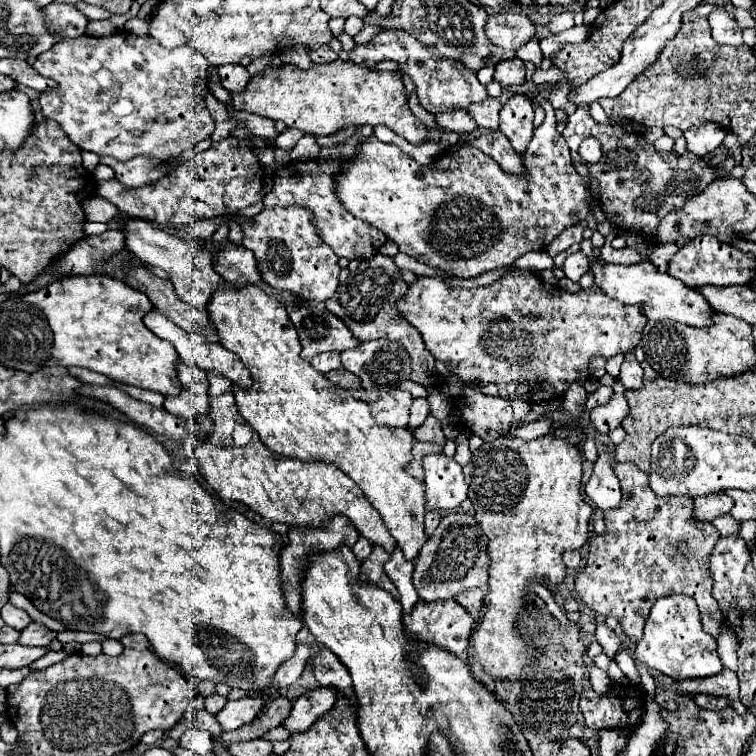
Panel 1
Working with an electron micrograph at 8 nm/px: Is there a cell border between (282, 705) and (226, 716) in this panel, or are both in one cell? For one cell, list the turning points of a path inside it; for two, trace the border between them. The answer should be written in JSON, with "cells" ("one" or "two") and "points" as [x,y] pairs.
{"cells":"two","points":[[224,732],[240,729],[243,725],[254,721],[255,717],[261,712],[261,709],[264,709],[264,704],[266,704],[266,700],[270,696]]}

